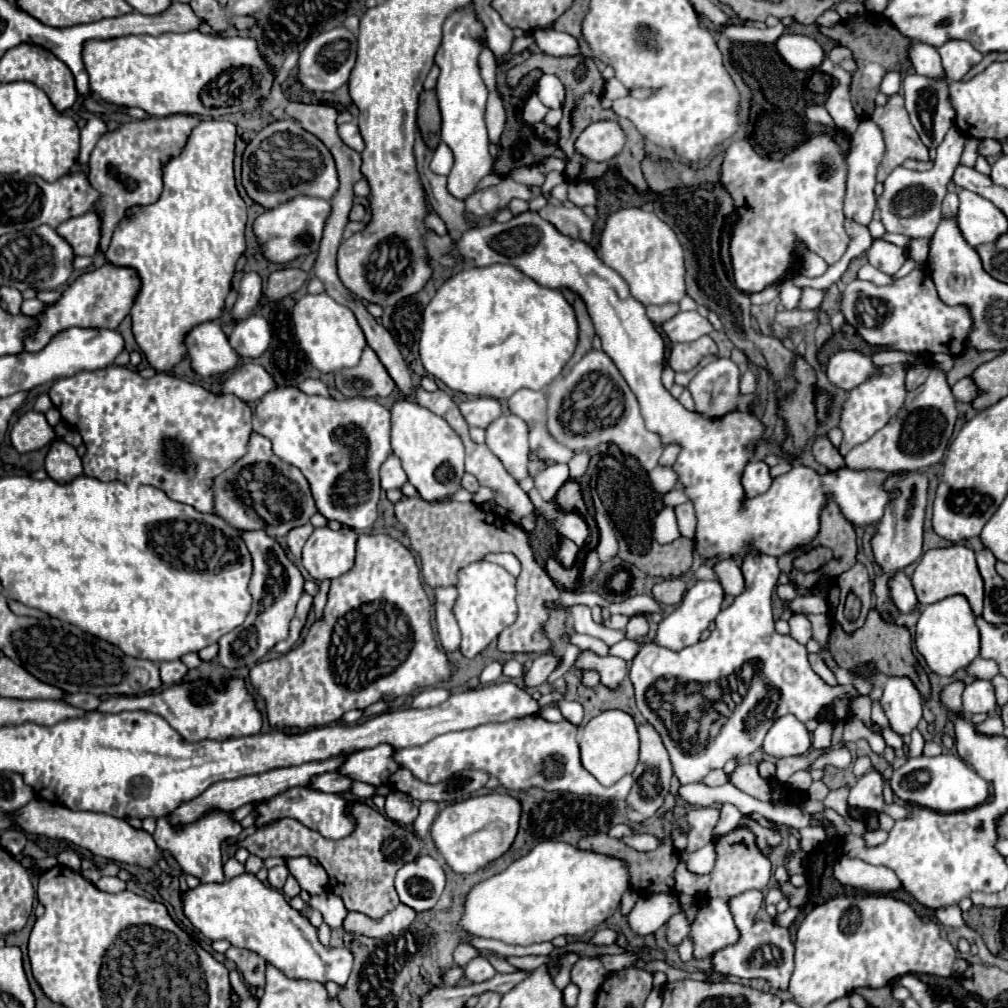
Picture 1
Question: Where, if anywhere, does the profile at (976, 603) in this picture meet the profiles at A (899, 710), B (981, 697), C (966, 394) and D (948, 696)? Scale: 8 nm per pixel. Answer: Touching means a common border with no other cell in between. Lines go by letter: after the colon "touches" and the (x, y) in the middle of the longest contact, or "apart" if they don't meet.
A: apart
B: apart
C: apart
D: apart

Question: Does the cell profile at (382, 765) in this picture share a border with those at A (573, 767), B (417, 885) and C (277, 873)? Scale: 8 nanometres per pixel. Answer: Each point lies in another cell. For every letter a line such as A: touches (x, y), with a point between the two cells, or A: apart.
A: touches (394, 758)
B: apart
C: apart

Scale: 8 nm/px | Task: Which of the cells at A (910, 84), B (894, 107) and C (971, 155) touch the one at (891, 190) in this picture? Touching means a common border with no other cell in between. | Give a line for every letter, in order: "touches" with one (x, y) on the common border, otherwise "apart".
A: touches (944, 136)
B: touches (891, 171)
C: touches (962, 150)

